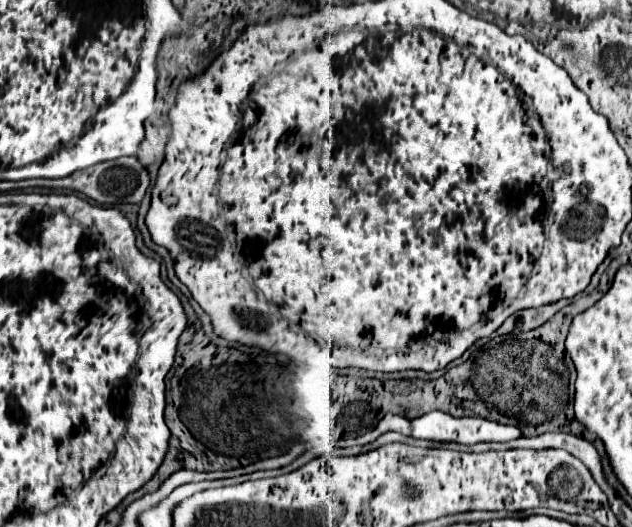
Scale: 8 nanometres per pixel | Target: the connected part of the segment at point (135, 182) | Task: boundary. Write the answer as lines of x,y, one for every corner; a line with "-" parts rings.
121,157
115,161
107,161
101,165
93,165
89,169
77,171
71,177
47,181
47,179
27,179
27,187
51,187
51,189
73,189
79,191
103,205
117,205
117,203
141,203
147,189
151,187
149,171
139,163
137,157

